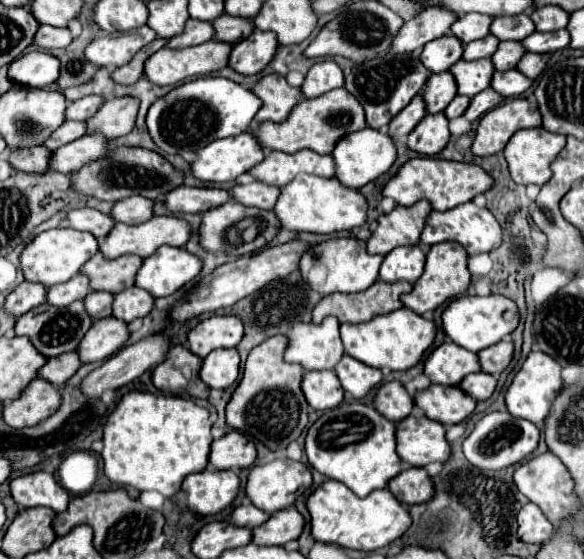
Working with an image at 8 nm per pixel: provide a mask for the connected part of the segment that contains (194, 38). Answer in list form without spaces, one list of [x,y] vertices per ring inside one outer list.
[[[190,18],[186,22],[186,28],[180,36],[174,36],[172,40],[168,40],[168,48],[186,48],[186,46],[196,46],[202,42],[208,42],[214,38],[214,26],[212,22],[194,22],[194,18]]]

